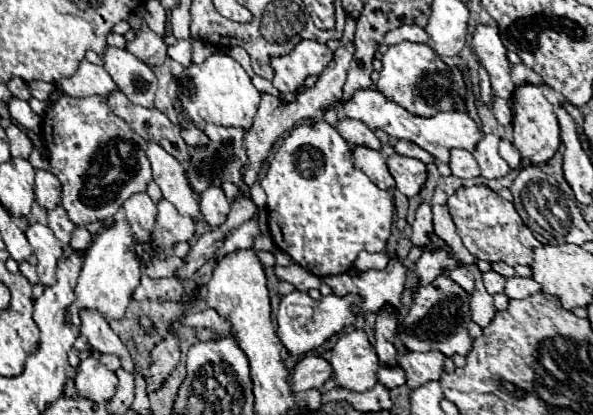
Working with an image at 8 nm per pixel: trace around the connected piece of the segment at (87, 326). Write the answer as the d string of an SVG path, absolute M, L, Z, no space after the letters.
M83 310L81 312L81 334L87 336L93 350L101 354L113 354L119 356L121 368L127 372L135 372L135 364L125 348L125 344L117 338L117 334L109 328L109 322L95 310Z

